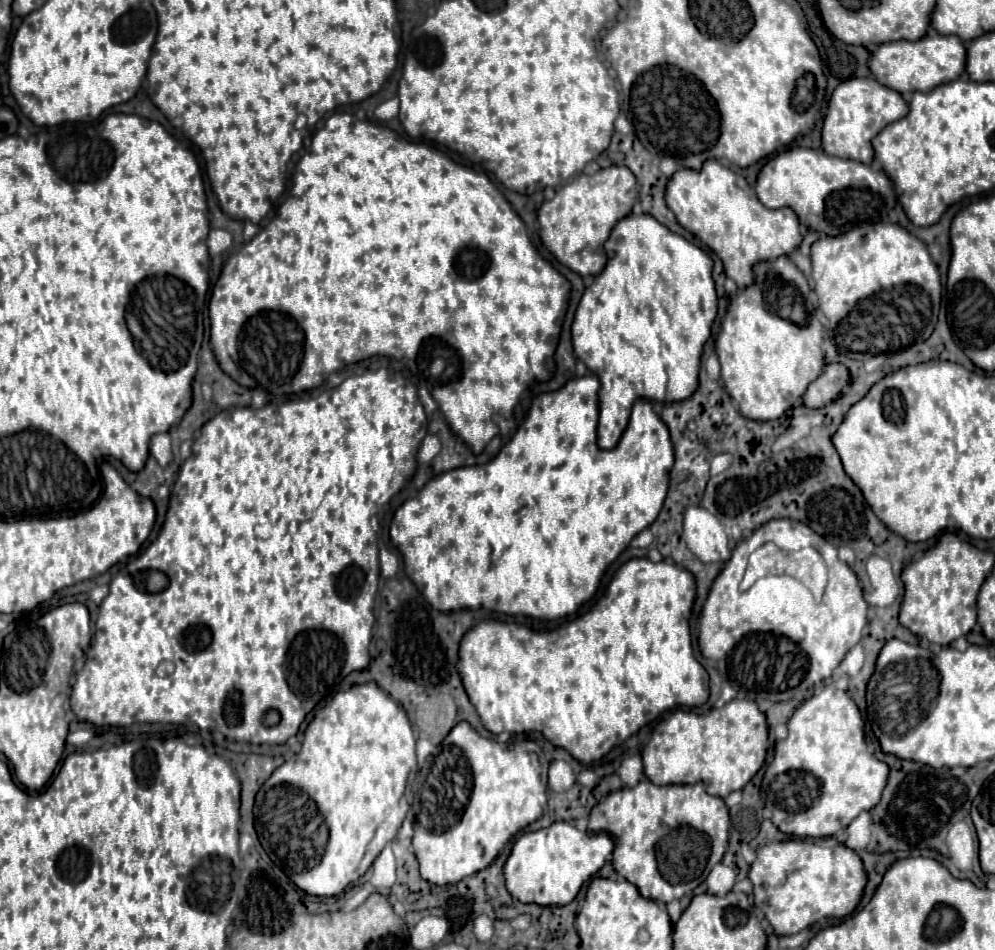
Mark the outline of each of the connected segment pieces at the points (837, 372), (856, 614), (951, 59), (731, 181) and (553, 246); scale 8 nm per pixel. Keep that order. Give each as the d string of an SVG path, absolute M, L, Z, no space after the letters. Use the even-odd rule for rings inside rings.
M827 364L823 374L811 382L805 394L805 406L807 408L823 408L839 398L845 386L849 386L851 376L849 368L845 364Z
M787 518L771 520L763 524L759 530L755 530L749 540L743 540L737 544L737 548L733 550L733 556L725 562L721 574L713 582L699 618L699 630L701 630L699 648L705 658L717 660L719 674L735 690L743 690L745 698L755 702L761 702L761 700L791 702L797 706L813 694L811 688L815 684L821 684L823 680L831 678L833 670L841 664L845 654L863 638L863 628L867 626L867 610L869 610L869 604L863 598L863 590L859 586L857 574L853 572L849 564L837 558L837 548L825 542L819 534L815 534L803 522L795 522ZM765 542L775 542L783 550L799 550L809 544L821 552L829 568L829 584L821 602L815 602L811 590L805 584L801 584L797 578L791 578L789 574L763 576L763 578L757 578L757 582L751 584L745 592L741 590L747 558L753 550L757 550Z
M935 32L923 36L917 42L899 40L899 42L881 44L873 52L871 62L869 62L869 68L875 74L877 82L901 94L915 92L915 90L933 90L935 86L953 82L965 72L965 66L967 66L967 48L963 40L939 36Z
M705 162L703 170L677 170L667 184L667 206L675 212L679 224L707 244L725 266L725 274L739 288L755 282L753 268L761 260L775 260L791 254L803 240L801 224L791 208L765 208L747 180L721 162Z
M627 166L603 168L591 176L579 174L571 182L563 184L553 200L543 202L537 212L541 226L541 240L545 248L565 266L581 276L597 276L603 272L609 260L605 242L611 230L633 212L639 200L639 184L635 174Z

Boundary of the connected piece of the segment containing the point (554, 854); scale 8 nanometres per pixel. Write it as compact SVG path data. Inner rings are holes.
M553 822L549 828L527 832L517 838L505 864L507 890L523 904L567 906L575 900L581 886L587 884L609 860L615 842L609 834L587 834L569 822Z

